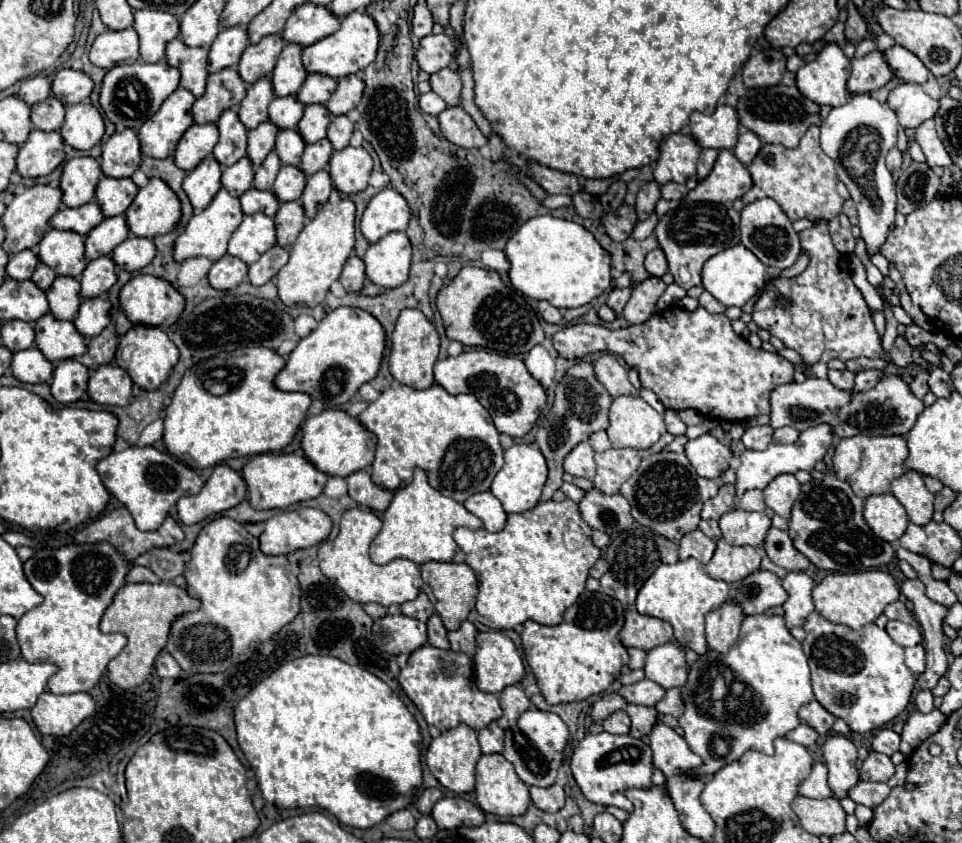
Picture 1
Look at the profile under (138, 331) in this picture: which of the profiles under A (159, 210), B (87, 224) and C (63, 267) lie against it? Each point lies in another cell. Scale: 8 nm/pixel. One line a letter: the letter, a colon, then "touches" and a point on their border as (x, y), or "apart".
A: apart
B: apart
C: apart

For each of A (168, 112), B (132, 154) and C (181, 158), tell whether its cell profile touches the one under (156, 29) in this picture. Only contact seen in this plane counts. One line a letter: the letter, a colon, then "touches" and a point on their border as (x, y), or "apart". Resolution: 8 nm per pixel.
A: apart
B: apart
C: apart

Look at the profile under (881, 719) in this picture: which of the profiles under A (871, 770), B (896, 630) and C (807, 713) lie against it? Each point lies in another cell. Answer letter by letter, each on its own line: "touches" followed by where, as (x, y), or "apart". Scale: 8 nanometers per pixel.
A: apart
B: touches (892, 638)
C: touches (825, 708)

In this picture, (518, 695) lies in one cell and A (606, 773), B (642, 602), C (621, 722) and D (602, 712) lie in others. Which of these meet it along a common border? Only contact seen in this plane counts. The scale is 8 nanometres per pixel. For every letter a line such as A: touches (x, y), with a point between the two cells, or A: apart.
A: apart
B: apart
C: apart
D: apart

